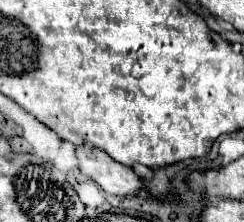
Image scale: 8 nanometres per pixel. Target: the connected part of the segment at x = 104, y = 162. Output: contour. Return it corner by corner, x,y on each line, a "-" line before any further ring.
78,147
76,155
82,175
96,181
110,195
134,197
138,191
146,189
144,181
134,173
132,167
116,163
110,159
110,155
104,155
104,151
96,151
96,147

